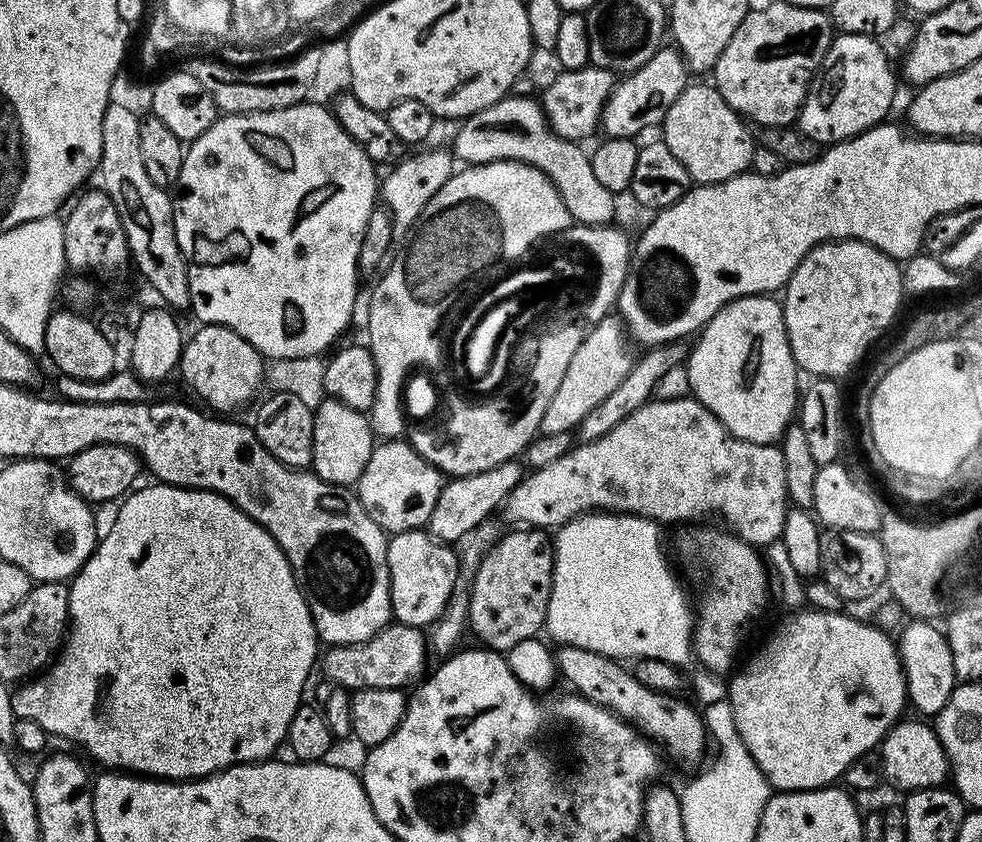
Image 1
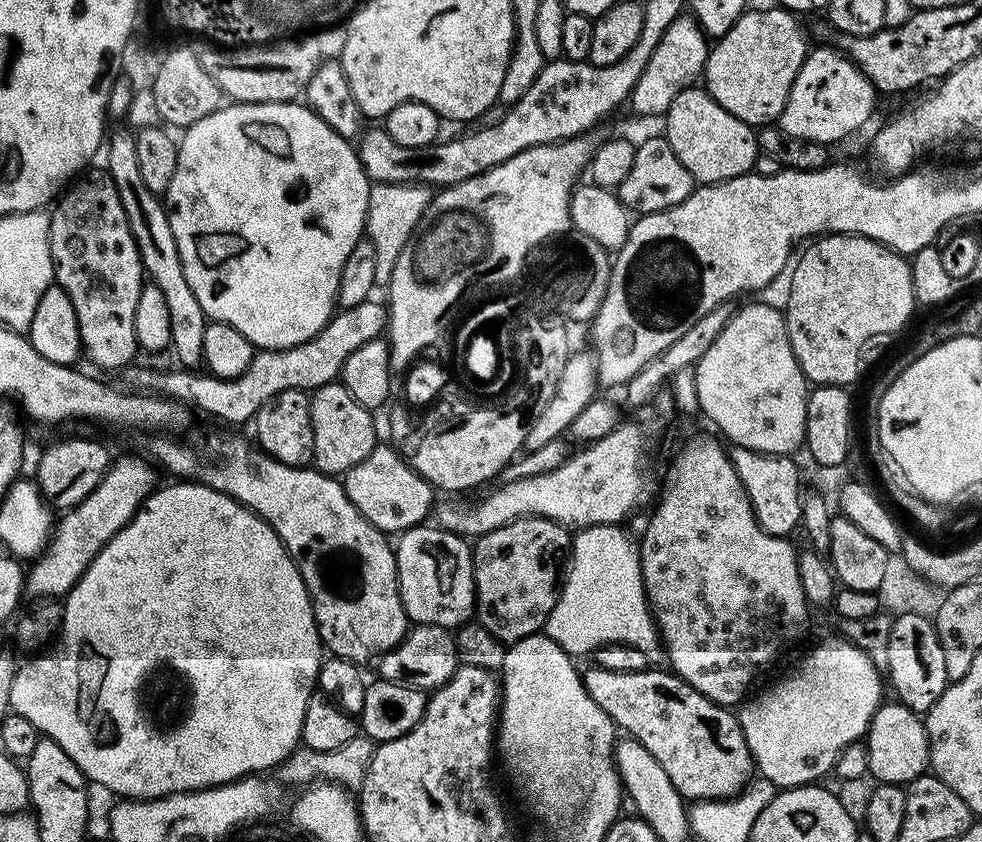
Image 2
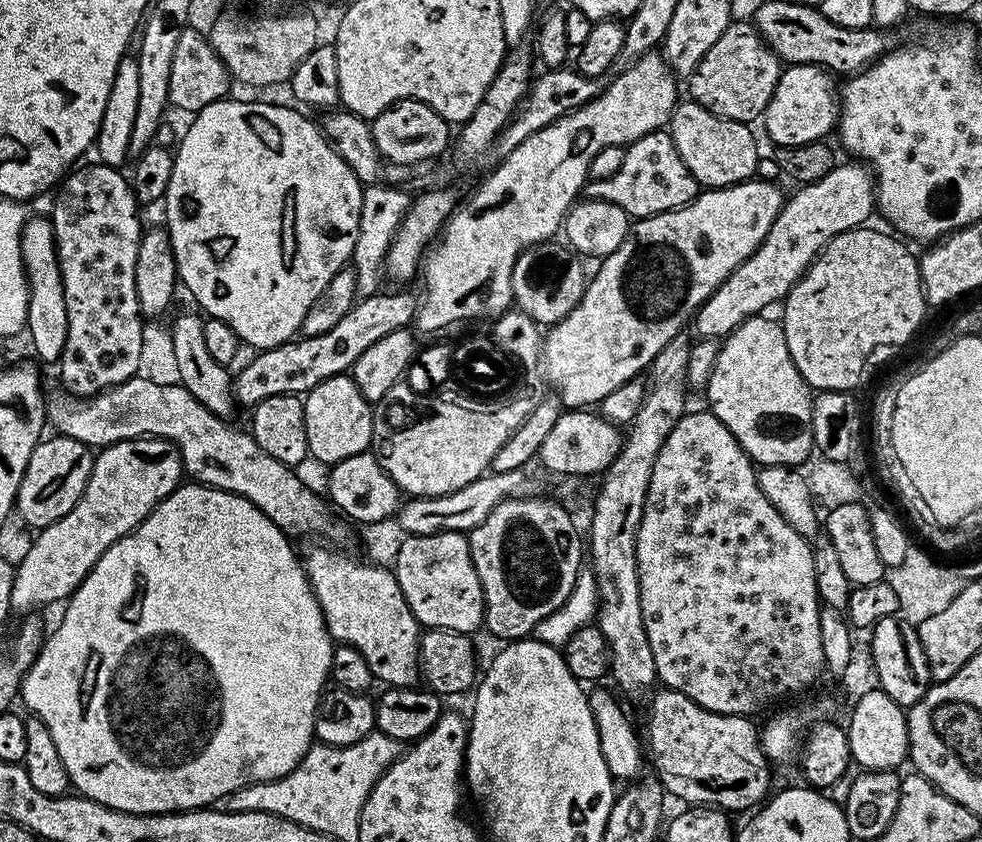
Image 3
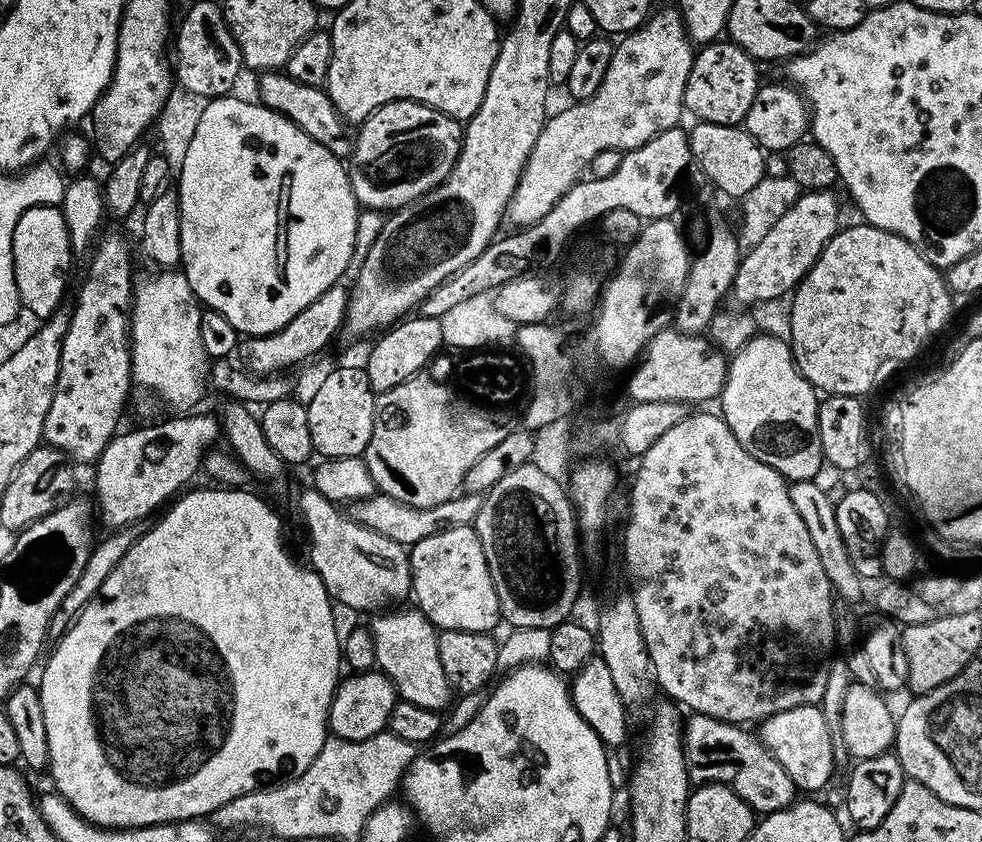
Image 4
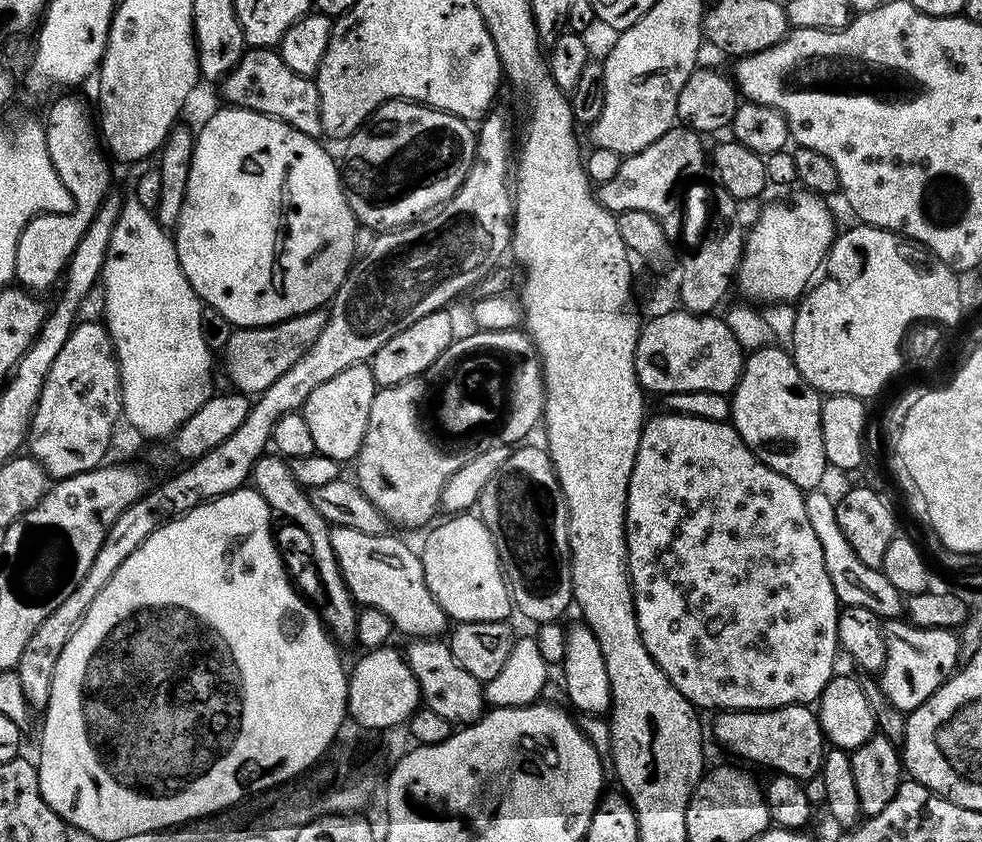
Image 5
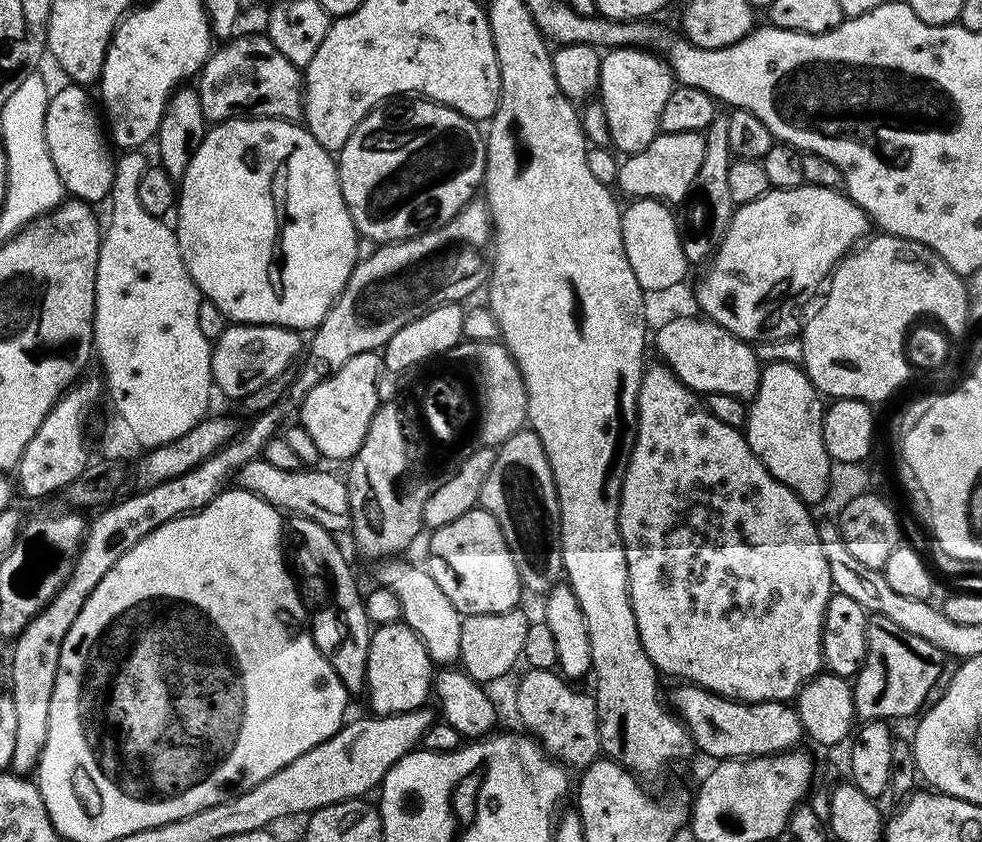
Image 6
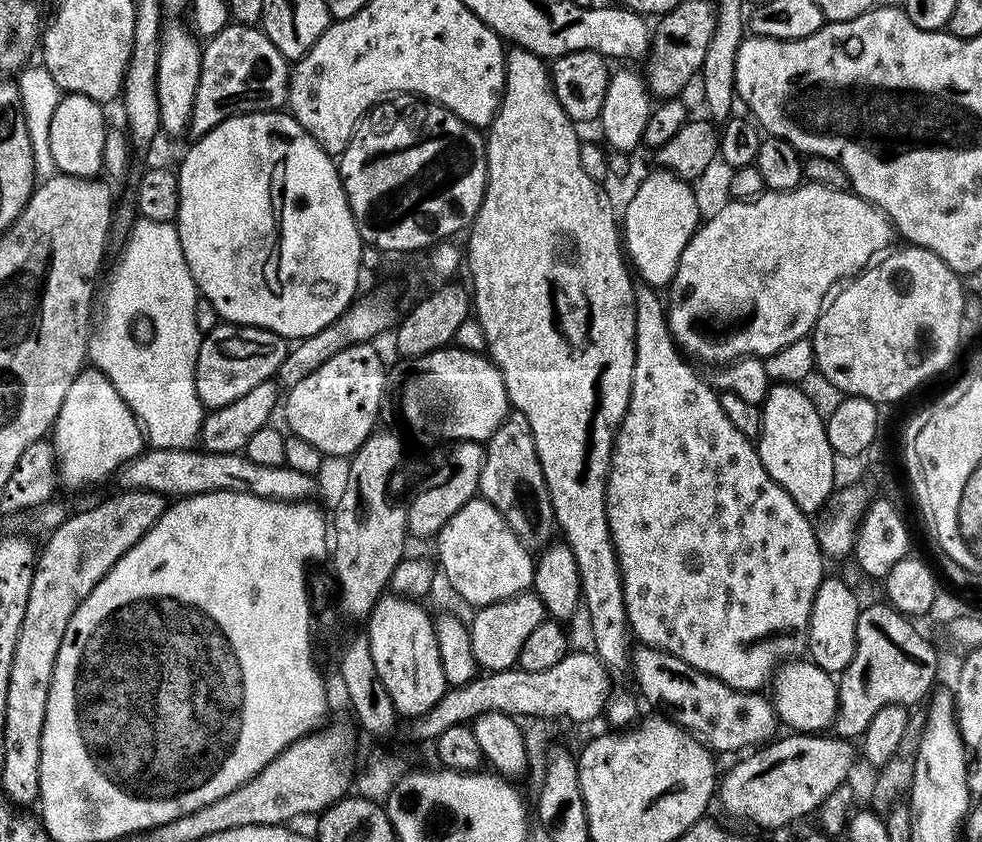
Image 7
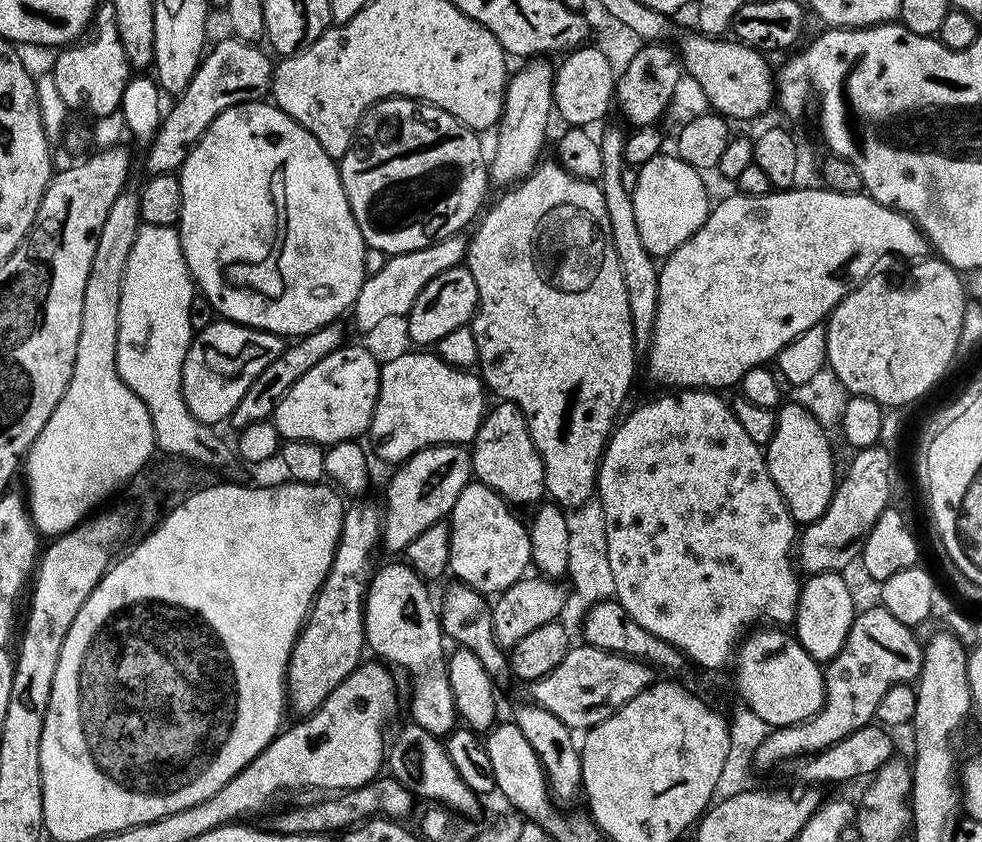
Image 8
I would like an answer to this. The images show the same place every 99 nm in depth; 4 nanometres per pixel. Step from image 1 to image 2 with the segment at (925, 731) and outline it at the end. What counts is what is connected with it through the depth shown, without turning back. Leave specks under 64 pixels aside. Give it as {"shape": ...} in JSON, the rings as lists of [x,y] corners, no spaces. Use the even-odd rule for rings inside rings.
{"shape":[[[899,702],[881,703],[868,727],[866,747],[868,749],[867,775],[881,784],[907,786],[914,778],[929,771],[928,735],[924,730],[921,713],[910,710]]]}

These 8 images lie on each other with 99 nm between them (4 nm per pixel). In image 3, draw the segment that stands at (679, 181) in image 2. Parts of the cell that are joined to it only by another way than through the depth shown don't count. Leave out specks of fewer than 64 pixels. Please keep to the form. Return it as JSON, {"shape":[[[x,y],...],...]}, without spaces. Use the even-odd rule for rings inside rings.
{"shape":[[[661,130],[646,134],[627,145],[618,174],[609,180],[592,180],[586,192],[593,200],[609,200],[614,202],[614,206],[622,206],[629,217],[643,218],[673,212],[675,208],[692,203],[698,195],[698,185],[690,170],[686,170],[686,162],[682,162],[671,132]]]}

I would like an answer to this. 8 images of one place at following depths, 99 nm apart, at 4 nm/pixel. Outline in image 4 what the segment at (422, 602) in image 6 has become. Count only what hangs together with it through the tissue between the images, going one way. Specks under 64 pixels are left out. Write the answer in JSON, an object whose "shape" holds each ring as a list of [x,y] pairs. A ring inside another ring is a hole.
{"shape":[[[315,490],[307,491],[300,496],[300,520],[308,531],[311,571],[319,576],[329,597],[340,599],[348,608],[368,613],[407,601],[404,599],[409,599],[412,590],[409,549],[390,538],[382,538],[382,534],[362,526],[351,515],[343,516],[337,505]]]}

